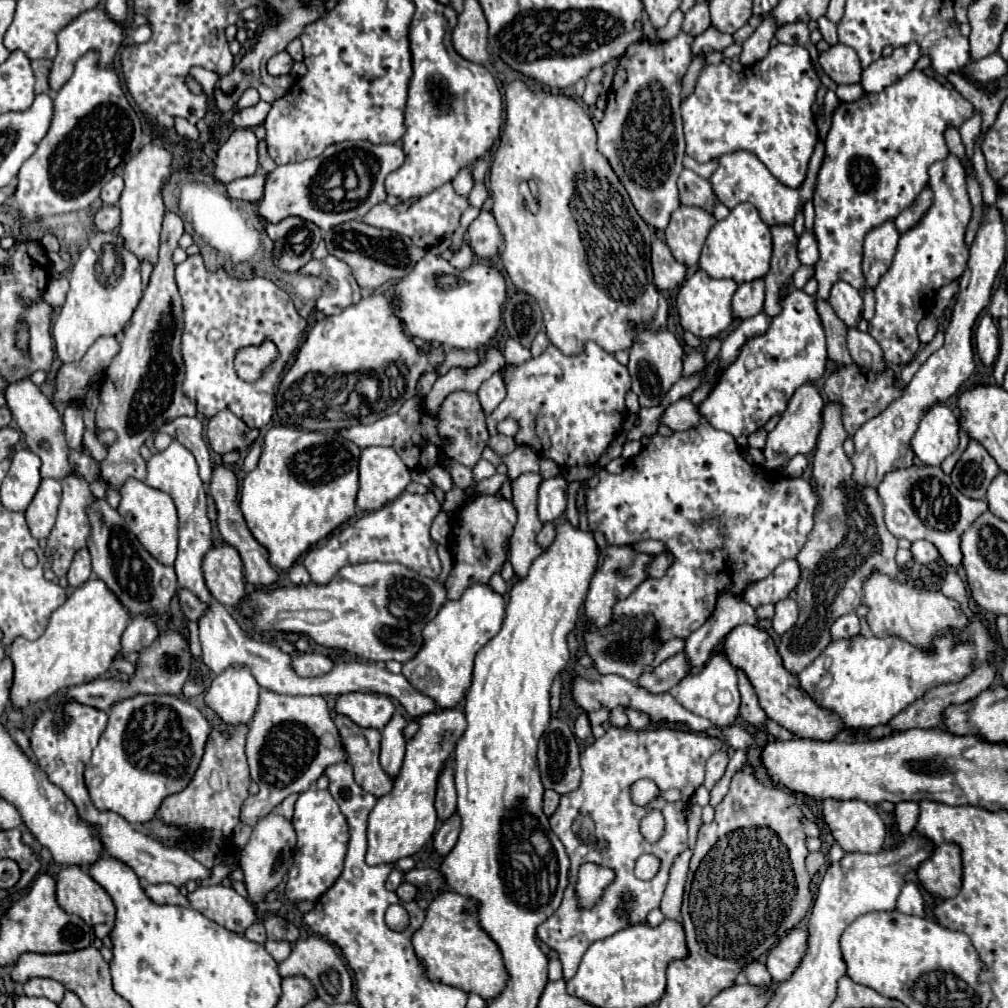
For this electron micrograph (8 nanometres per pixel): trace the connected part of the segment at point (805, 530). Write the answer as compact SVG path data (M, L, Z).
M700 415L700 425L694 427L694 429L688 429L688 431L674 431L672 435L658 435L654 433L650 437L650 443L642 449L642 453L630 461L626 461L624 465L624 471L622 473L608 473L606 469L600 469L598 471L598 485L596 487L588 487L586 481L580 483L580 487L584 489L584 495L586 495L586 515L588 515L588 527L590 531L602 531L606 535L606 541L610 545L624 545L624 543L632 543L632 541L646 541L646 539L658 539L662 541L668 551L674 555L674 563L672 567L668 569L668 573L662 577L662 579L648 579L646 583L642 583L628 599L622 599L620 603L616 603L614 607L614 617L620 617L620 615L626 615L626 617L638 617L638 619L644 619L648 617L650 613L658 619L658 635L662 641L668 641L672 637L688 637L692 631L696 631L714 611L714 601L716 601L716 593L720 593L720 589L730 589L732 593L736 595L742 595L744 589L754 583L754 581L760 581L764 577L768 577L782 561L786 559L794 559L798 555L798 551L804 547L806 543L806 537L808 533L812 531L814 527L814 509L818 505L818 497L816 497L816 491L810 487L810 483L802 477L798 479L792 479L782 473L774 473L774 471L768 471L760 465L754 465L754 463L748 463L742 453L740 453L740 447L736 443L736 439L726 433L726 431L718 431L714 429L702 415Z

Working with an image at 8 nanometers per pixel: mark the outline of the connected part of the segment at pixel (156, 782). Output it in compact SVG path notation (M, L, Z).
M136 695L108 711L108 727L84 771L92 803L114 811L128 823L154 819L164 797L182 791L204 753L210 723L188 701L174 695Z

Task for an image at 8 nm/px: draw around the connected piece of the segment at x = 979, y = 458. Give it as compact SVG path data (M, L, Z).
M970 441L958 463L954 465L950 477L958 491L972 499L984 499L990 481L1000 471L996 459L978 443Z

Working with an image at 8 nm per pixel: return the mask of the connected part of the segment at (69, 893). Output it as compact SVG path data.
M64 867L58 877L56 877L56 899L58 905L72 915L78 915L80 919L84 919L90 927L104 923L104 925L114 925L114 917L116 917L116 907L110 899L110 895L88 875L88 871L84 871L82 867Z

